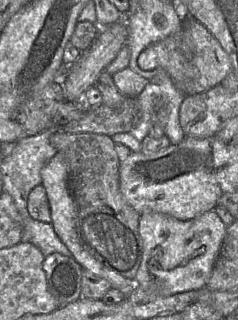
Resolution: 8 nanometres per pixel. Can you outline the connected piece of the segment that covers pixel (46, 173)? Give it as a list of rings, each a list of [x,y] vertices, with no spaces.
[[[56,153],[53,158],[43,166],[41,169],[41,178],[41,184],[45,188],[47,199],[49,201],[54,231],[61,241],[67,246],[72,257],[83,267],[83,269],[107,280],[111,284],[112,288],[119,290],[126,296],[131,294],[137,287],[134,280],[125,278],[119,273],[107,268],[89,254],[79,243],[76,231],[77,208],[69,189],[67,163],[60,153]]]

